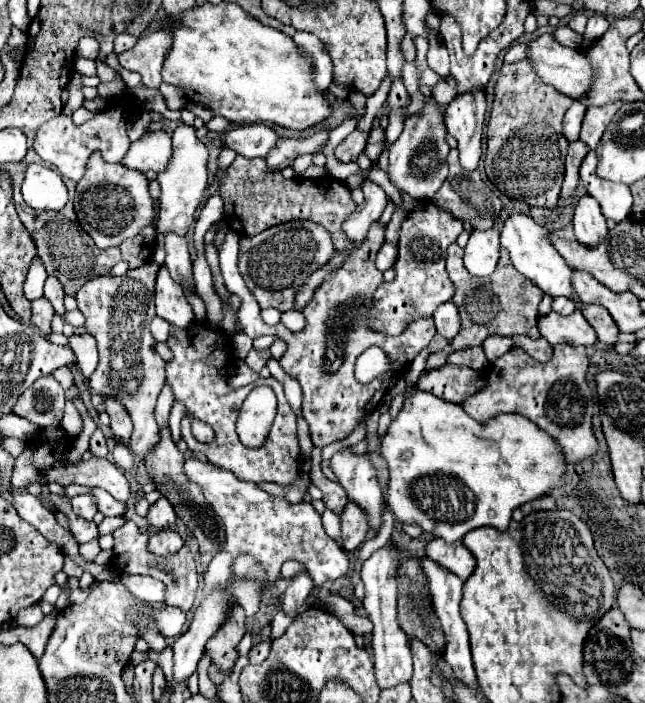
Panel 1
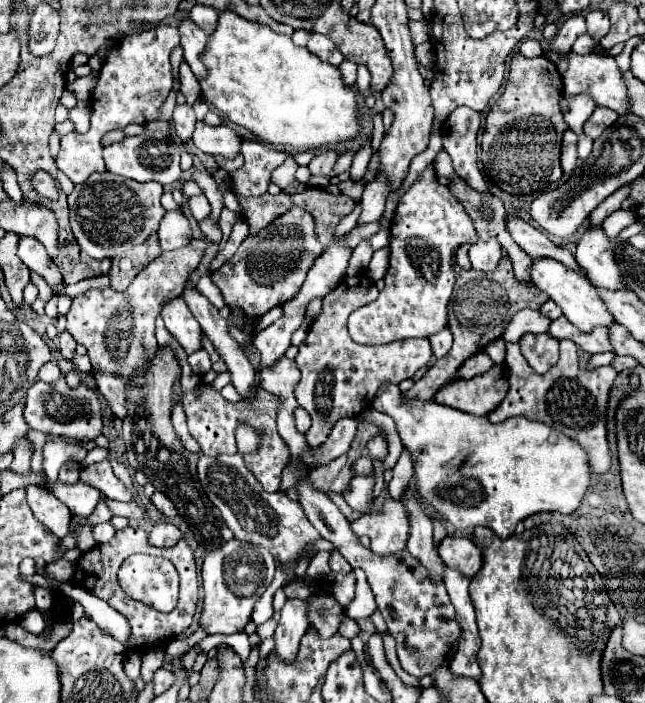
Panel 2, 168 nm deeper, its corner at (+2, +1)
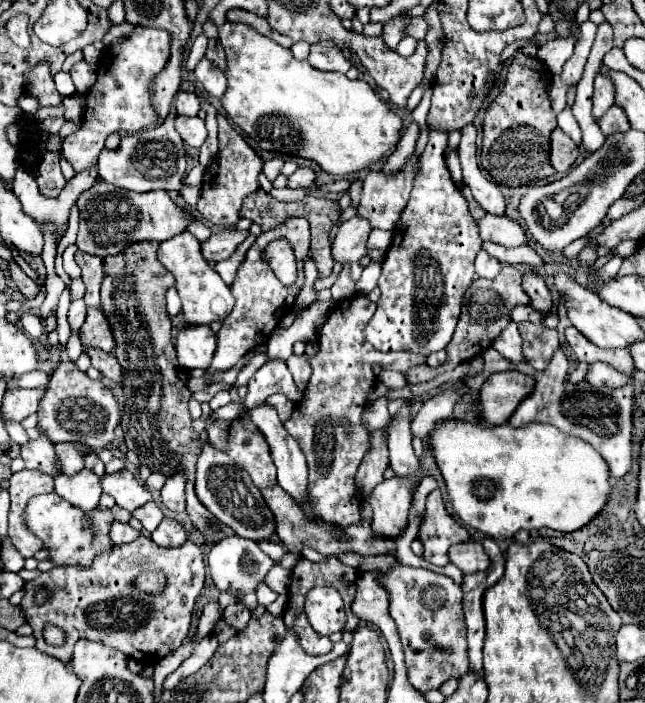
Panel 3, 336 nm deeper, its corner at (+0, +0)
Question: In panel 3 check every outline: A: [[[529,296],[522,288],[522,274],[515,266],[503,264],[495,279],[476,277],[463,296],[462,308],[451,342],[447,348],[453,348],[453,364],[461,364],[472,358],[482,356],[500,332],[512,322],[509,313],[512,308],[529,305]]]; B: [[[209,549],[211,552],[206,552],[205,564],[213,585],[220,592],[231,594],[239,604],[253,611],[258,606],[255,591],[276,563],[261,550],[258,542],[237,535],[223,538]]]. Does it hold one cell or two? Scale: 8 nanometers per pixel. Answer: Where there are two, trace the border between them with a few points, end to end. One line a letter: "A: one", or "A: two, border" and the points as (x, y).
A: one
B: one

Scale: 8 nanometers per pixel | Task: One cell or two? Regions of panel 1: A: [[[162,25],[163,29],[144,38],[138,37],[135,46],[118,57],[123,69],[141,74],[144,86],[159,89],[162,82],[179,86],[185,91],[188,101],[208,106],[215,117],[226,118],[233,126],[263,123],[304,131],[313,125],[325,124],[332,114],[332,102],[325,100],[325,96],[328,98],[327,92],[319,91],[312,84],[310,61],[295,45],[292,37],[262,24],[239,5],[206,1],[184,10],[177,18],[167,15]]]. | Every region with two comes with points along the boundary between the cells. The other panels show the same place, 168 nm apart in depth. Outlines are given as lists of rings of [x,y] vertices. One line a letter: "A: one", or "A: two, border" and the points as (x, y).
A: two, border (163, 29), (170, 34), (171, 43), (163, 56), (161, 66), (162, 81)

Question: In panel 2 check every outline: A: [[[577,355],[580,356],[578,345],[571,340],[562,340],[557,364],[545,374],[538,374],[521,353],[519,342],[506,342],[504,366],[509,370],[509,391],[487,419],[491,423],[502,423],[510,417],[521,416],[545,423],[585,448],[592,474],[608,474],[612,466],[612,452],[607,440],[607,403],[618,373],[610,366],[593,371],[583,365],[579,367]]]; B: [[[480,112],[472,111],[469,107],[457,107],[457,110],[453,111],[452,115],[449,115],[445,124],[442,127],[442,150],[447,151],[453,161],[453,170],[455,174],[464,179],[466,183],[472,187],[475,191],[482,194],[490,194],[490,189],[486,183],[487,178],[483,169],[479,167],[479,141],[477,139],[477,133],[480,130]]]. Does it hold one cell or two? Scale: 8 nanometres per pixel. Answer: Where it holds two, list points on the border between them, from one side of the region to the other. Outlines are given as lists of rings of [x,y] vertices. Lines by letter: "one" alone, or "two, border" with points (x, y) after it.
A: one
B: one

